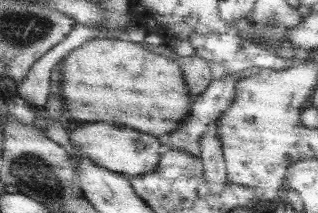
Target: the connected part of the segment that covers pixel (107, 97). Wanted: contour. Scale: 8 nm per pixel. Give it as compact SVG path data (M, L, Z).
M94 38L80 48L72 50L64 62L62 62L62 96L64 106L72 112L74 120L82 122L110 122L116 126L130 126L134 130L142 130L146 134L152 134L156 138L166 138L168 134L182 128L186 118L190 116L192 108L192 94L188 88L188 82L184 80L184 74L180 66L174 60L168 60L160 54L154 54L146 50L140 44L126 42L126 38Z

